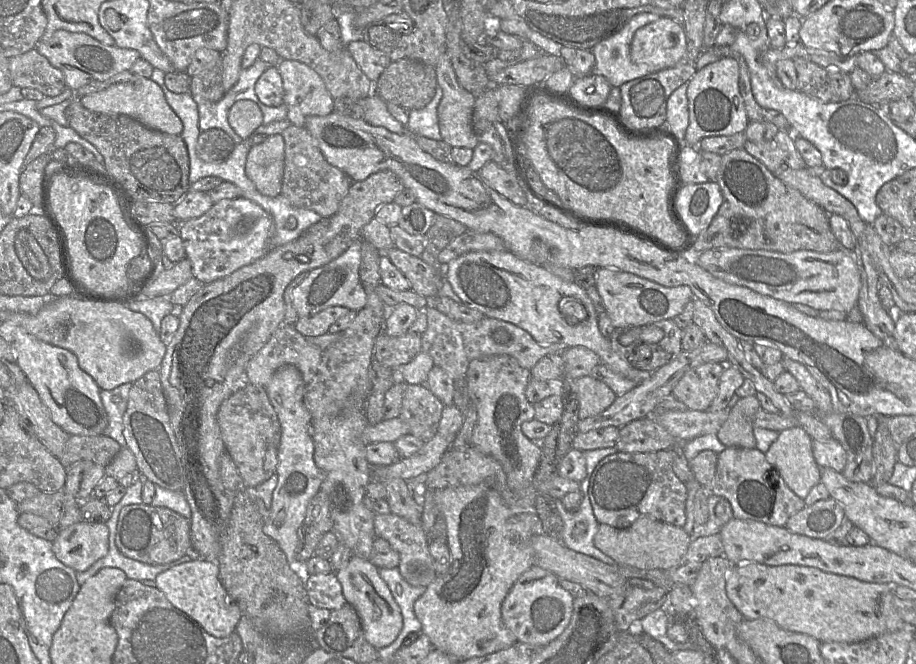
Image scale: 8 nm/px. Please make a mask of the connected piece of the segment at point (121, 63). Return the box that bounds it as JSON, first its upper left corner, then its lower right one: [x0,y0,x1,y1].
[35,29,142,92]

